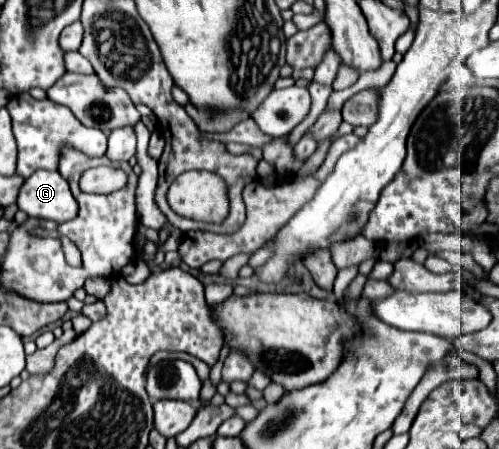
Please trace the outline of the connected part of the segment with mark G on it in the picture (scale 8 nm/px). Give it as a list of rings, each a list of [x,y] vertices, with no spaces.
[[[36,170],[26,178],[16,204],[28,216],[54,222],[66,222],[78,214],[78,204],[68,182],[58,172],[50,170]]]

